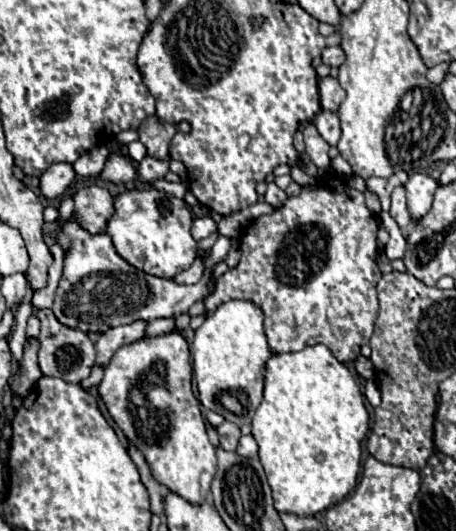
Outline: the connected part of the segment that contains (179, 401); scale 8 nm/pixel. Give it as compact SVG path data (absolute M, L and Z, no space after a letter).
M178 331L122 345L112 355L98 393L124 435L144 453L158 483L192 503L208 499L216 447L208 439L200 401L192 393L190 351Z

